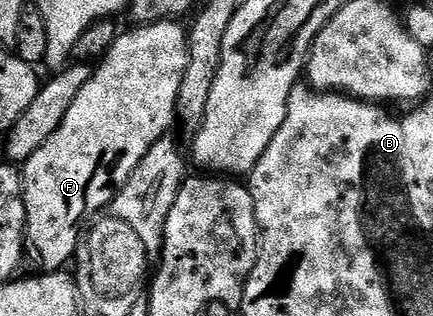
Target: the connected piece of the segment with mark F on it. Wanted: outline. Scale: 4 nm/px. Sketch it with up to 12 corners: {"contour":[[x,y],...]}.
{"contour":[[177,20],[123,31],[20,168],[43,273],[176,120]]}

